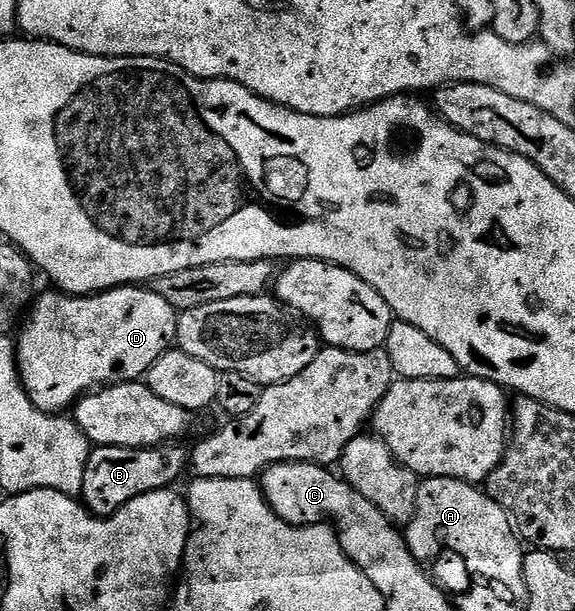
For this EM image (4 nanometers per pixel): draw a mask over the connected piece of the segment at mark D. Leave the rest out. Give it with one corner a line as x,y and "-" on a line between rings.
120,286
90,296
73,296
62,290
50,291
39,301
34,301
31,317
23,333
17,336
23,384
31,400
43,412
63,414
89,392
112,384
142,381
153,362
157,362
157,358
161,358
175,340
177,310
150,287

